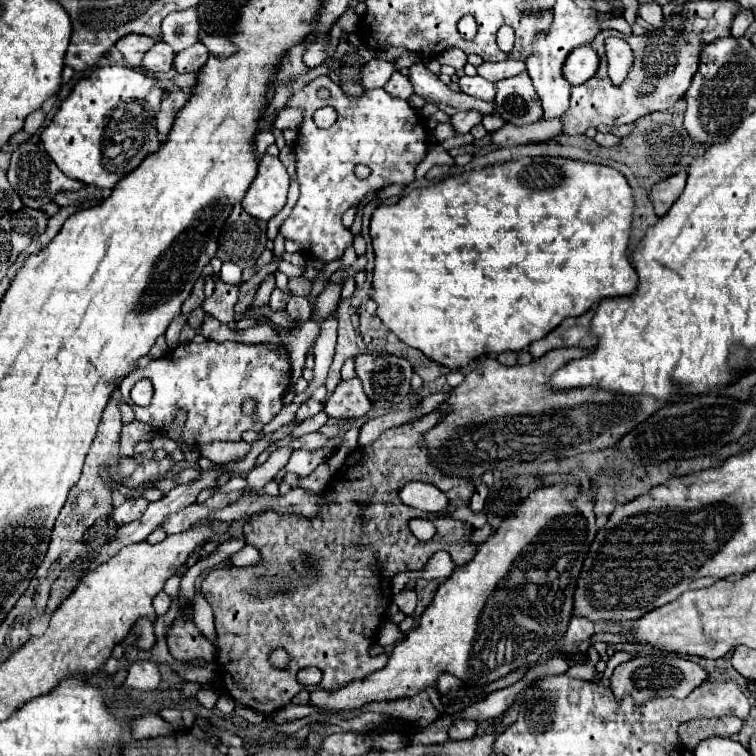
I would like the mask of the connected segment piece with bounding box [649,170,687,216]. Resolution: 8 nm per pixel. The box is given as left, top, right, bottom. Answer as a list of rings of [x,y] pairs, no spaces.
[[[681,170],[675,176],[669,176],[667,180],[661,180],[657,184],[653,184],[651,192],[649,192],[649,200],[655,206],[655,214],[657,216],[665,216],[665,212],[671,208],[671,204],[679,198],[679,194],[685,188],[685,180],[687,180],[687,172]]]

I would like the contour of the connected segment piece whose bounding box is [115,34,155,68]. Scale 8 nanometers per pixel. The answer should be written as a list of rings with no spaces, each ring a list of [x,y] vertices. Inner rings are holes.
[[[129,34],[125,38],[121,38],[115,48],[123,54],[125,62],[133,68],[141,68],[141,58],[147,52],[149,46],[153,46],[155,40],[149,40],[149,36],[137,36],[137,34]]]

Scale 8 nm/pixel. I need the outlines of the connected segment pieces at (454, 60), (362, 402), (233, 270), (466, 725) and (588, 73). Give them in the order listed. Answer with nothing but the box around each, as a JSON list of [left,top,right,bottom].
[[437,48,467,70],[325,378,371,418],[219,262,241,284],[449,720,477,740],[563,46,599,86]]

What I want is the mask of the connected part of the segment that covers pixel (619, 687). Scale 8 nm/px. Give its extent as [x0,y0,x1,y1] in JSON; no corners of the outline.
[611,650,709,704]

